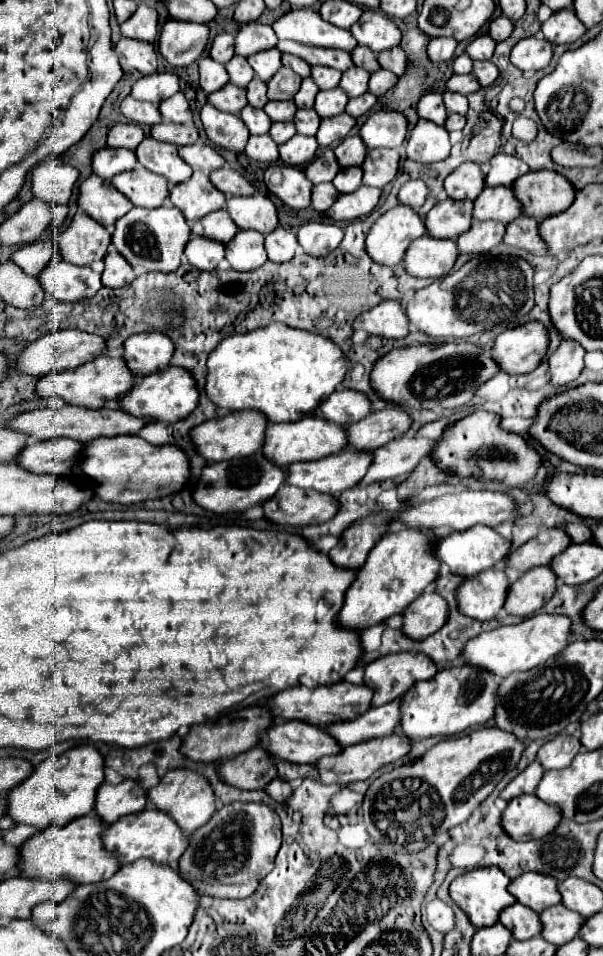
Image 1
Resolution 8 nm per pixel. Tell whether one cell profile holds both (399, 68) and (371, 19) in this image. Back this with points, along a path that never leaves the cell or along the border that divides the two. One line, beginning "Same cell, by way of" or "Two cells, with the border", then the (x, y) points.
Two cells, with the border (377, 55), (380, 52), (384, 52), (384, 50), (389, 50), (390, 48), (400, 45)

